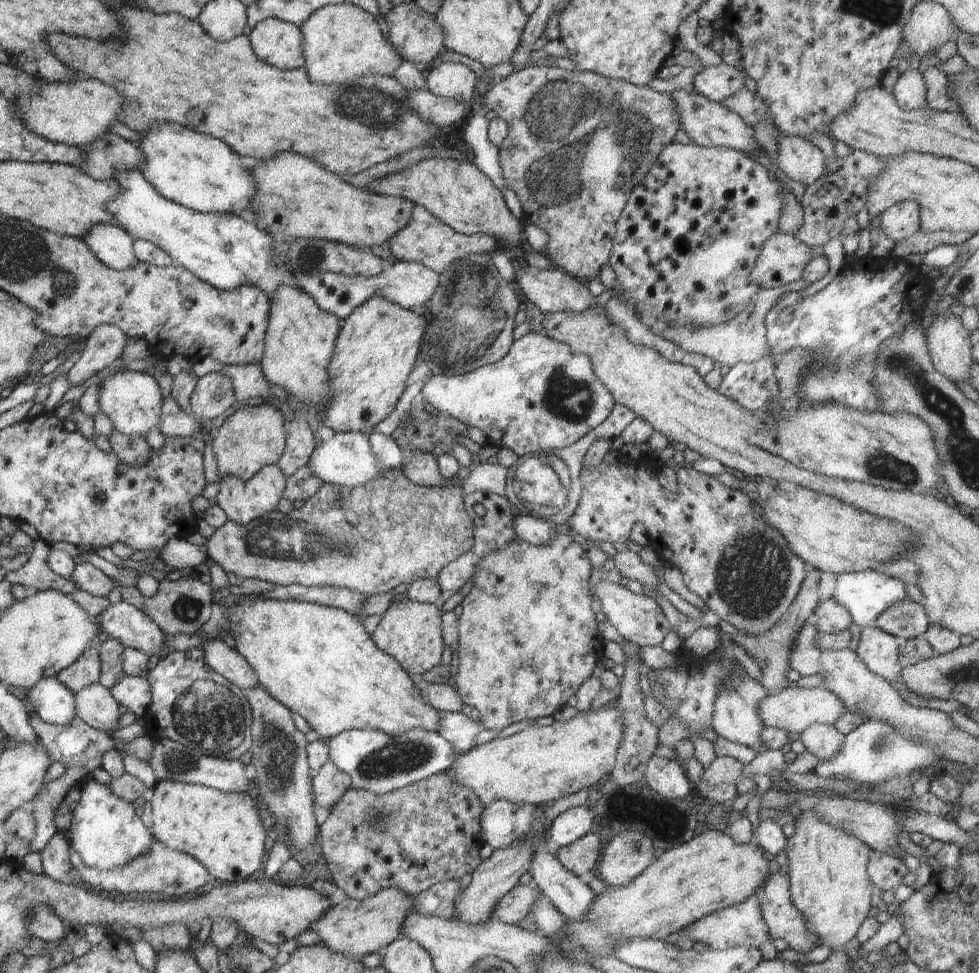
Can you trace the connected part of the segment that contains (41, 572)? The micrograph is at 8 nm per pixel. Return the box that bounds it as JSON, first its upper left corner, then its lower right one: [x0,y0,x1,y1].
[5,539,80,594]

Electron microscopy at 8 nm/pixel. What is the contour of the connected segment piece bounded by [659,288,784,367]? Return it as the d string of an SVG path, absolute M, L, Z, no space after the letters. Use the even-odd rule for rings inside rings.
M780 288L778 290L764 289L754 298L754 302L746 311L743 311L740 316L736 316L734 320L726 322L726 324L718 324L714 328L696 328L694 324L690 324L690 326L672 326L670 324L668 328L664 328L660 332L659 336L680 346L686 352L708 356L708 358L714 360L715 364L720 366L734 367L740 362L755 362L772 352L768 348L768 342L766 342L765 318L778 296L782 296L782 294L784 294L784 290L780 290Z

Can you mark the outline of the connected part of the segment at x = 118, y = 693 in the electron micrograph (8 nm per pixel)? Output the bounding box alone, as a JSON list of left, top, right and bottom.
[110,675,152,718]

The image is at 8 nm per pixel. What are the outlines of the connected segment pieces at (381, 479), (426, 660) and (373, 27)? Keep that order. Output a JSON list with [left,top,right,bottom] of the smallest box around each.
[[207,466,474,597],[371,599,444,676],[299,4,402,84]]

